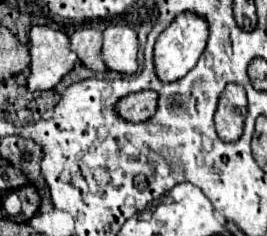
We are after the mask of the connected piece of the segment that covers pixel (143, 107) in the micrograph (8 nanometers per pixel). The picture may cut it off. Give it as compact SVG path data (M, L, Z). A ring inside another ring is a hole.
M142 90L136 94L128 94L128 98L120 100L120 106L116 106L116 112L130 122L144 122L154 116L158 108L158 92L154 90Z

